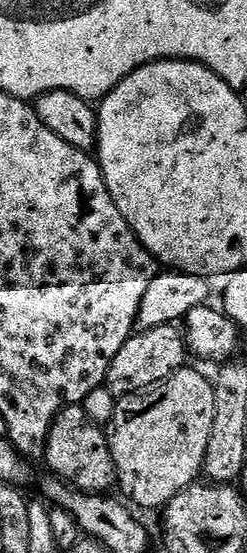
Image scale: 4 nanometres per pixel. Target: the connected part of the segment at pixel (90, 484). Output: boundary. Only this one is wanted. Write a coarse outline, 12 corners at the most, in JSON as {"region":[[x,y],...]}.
{"region":[[66,405],[48,431],[44,462],[79,493],[116,485],[107,430]]}

